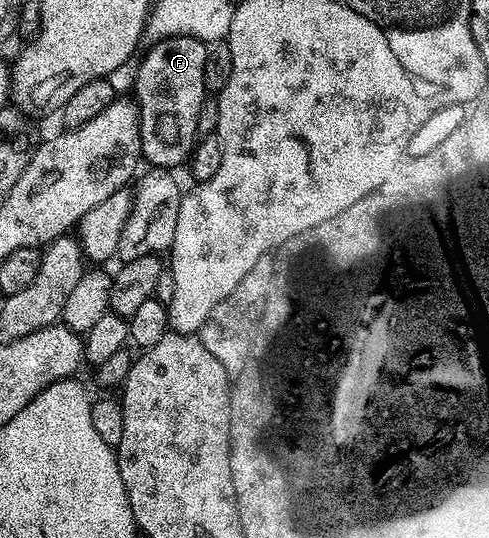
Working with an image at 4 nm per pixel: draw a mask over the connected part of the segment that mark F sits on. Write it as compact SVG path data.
M180 35L153 43L148 50L150 51L143 56L142 63L140 61L137 63L132 87L132 94L138 108L142 158L150 161L149 165L154 168L175 168L174 166L180 165L181 162L183 165L189 159L200 137L198 121L202 118L202 105L208 97L204 84L206 43L192 36Z

